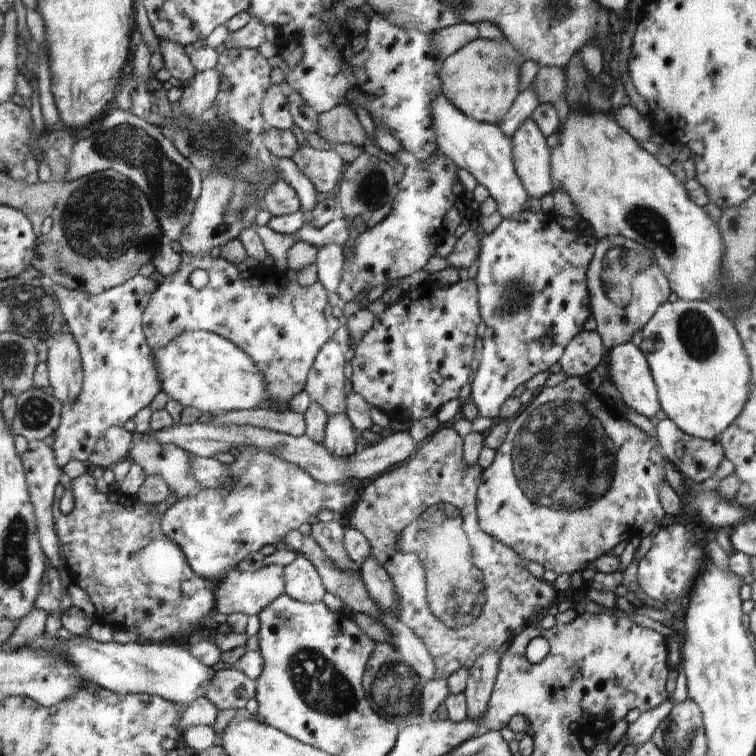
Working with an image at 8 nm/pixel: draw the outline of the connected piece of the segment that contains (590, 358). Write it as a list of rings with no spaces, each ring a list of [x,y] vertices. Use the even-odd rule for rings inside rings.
[[[596,331],[576,334],[564,347],[559,363],[567,377],[581,377],[600,366],[602,356],[602,340]]]

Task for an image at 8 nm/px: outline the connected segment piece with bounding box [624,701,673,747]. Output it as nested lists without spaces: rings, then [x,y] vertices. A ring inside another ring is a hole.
[[[665,701],[650,712],[640,713],[639,718],[628,725],[624,738],[630,745],[639,747],[651,740],[656,727],[668,718],[673,704]]]

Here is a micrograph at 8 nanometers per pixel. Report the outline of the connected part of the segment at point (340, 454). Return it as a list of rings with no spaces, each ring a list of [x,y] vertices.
[[[345,412],[327,419],[322,442],[326,450],[336,458],[352,459],[356,452],[354,444],[357,443],[352,421]]]

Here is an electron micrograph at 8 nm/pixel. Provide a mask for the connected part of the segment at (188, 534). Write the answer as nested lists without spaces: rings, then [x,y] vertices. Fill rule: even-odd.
[[[249,447],[240,451],[242,455],[227,466],[231,470],[231,478],[226,487],[202,488],[196,496],[174,500],[171,507],[161,516],[162,532],[185,553],[190,568],[198,573],[198,576],[206,577],[206,580],[220,582],[230,571],[236,570],[242,559],[258,552],[266,544],[283,546],[290,532],[297,531],[301,524],[308,522],[310,516],[317,516],[322,509],[332,510],[339,517],[349,505],[358,500],[356,495],[359,494],[360,488],[350,487],[345,483],[322,484],[321,481],[314,480],[305,469],[268,451],[257,451]]]

